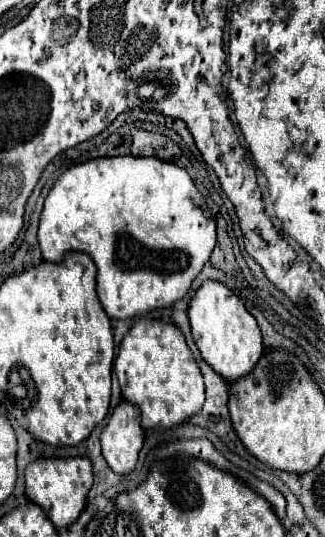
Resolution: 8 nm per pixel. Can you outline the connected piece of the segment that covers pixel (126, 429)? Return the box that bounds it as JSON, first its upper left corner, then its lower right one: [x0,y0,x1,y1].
[101,402,143,474]

